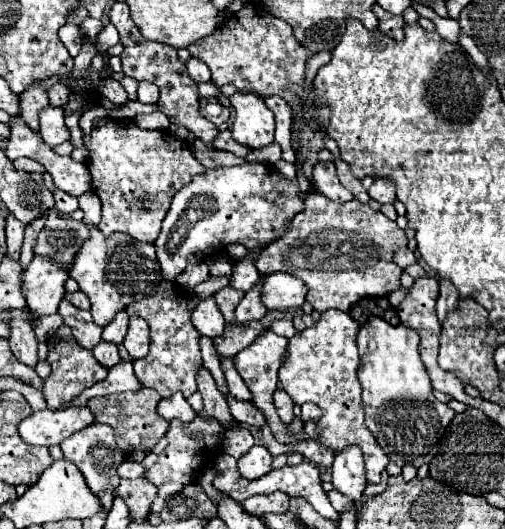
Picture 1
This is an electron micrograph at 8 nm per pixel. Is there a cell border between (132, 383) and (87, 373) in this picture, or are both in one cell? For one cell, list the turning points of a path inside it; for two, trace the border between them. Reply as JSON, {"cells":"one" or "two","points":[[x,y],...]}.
{"cells":"two","points":[[72,403],[86,389],[105,381],[105,378],[108,376],[108,369]]}

